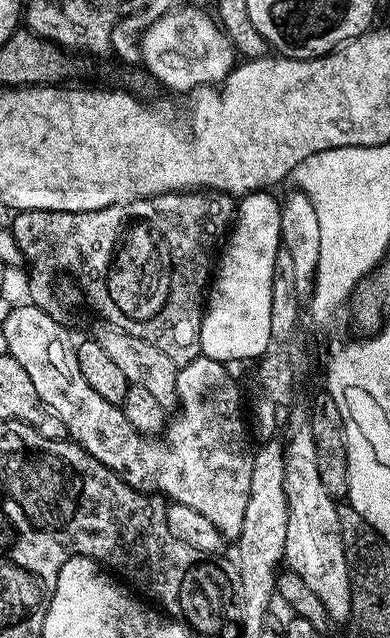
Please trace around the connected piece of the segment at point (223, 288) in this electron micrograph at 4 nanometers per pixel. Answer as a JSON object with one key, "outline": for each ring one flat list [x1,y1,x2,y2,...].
{"outline":[[265,190,262,192,251,192,248,196,242,196,239,197,238,203,240,204,236,208,236,220,234,216,234,223,231,225,230,228,230,235,227,237,228,245,224,248,224,253,220,256,220,265,215,265,214,268,214,275,211,277,210,280,210,287,207,289,206,292,206,307,204,309,204,317,202,318,202,322,200,323,200,355,205,356,206,358,214,358,215,360,222,360,225,362,233,362,232,360,252,360,255,361,257,358,263,357,265,353,269,351,268,344,271,345,273,343,272,335,270,334,270,286,274,286,274,258,279,254,280,251,282,251,282,245,280,242,280,206,281,201,279,199,275,200,274,197,272,197,273,193,271,191]]}

